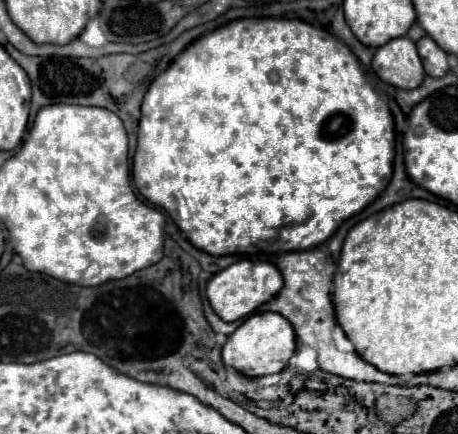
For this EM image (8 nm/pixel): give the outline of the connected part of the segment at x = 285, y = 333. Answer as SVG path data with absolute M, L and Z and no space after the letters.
M264 311L250 315L232 335L228 335L228 341L222 347L222 361L224 365L234 367L236 371L248 377L256 377L280 373L288 365L288 359L292 357L294 351L296 351L296 335L288 319L282 319L282 315L274 311Z

